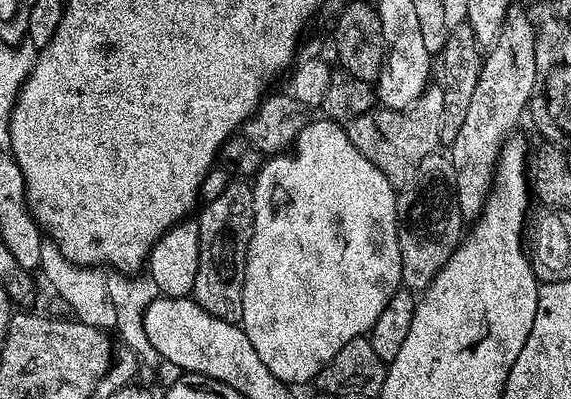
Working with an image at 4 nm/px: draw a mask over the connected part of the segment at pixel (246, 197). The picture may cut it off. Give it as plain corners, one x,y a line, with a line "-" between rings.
235,179
218,197
206,200
204,206
206,209
196,216
199,269
196,270
192,299
208,314
229,324
238,324
244,314
244,270
254,229
253,187
245,179

